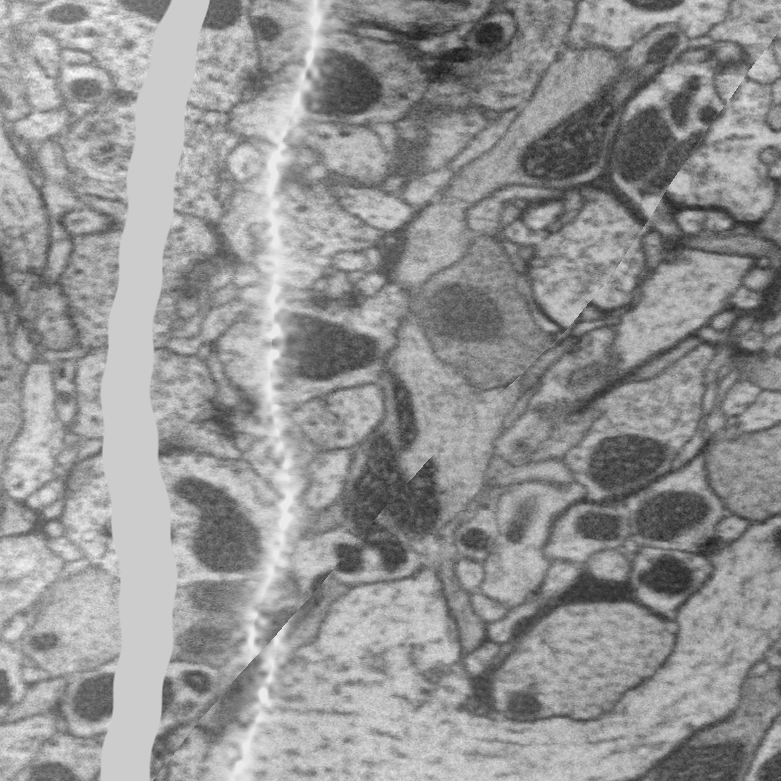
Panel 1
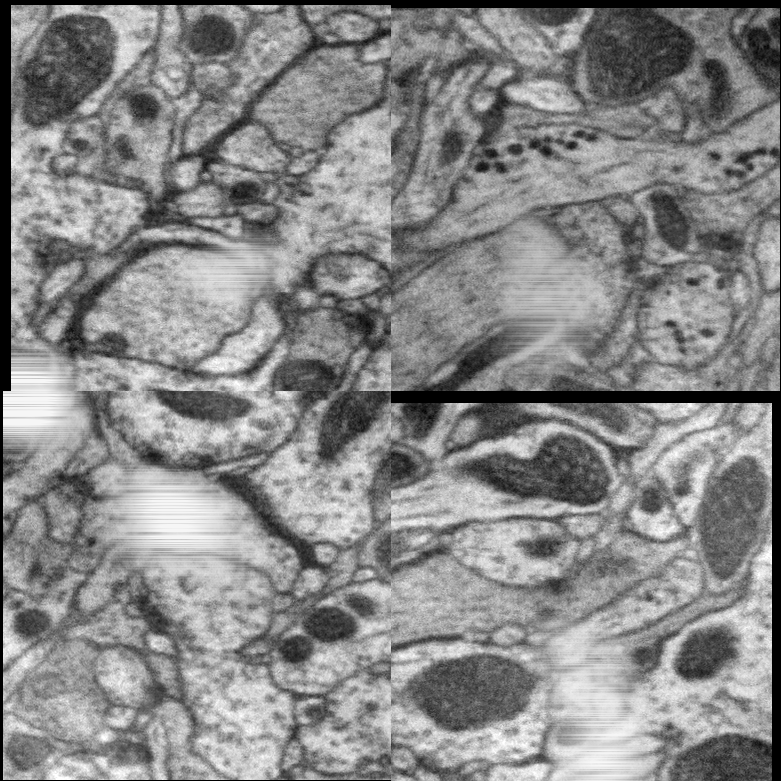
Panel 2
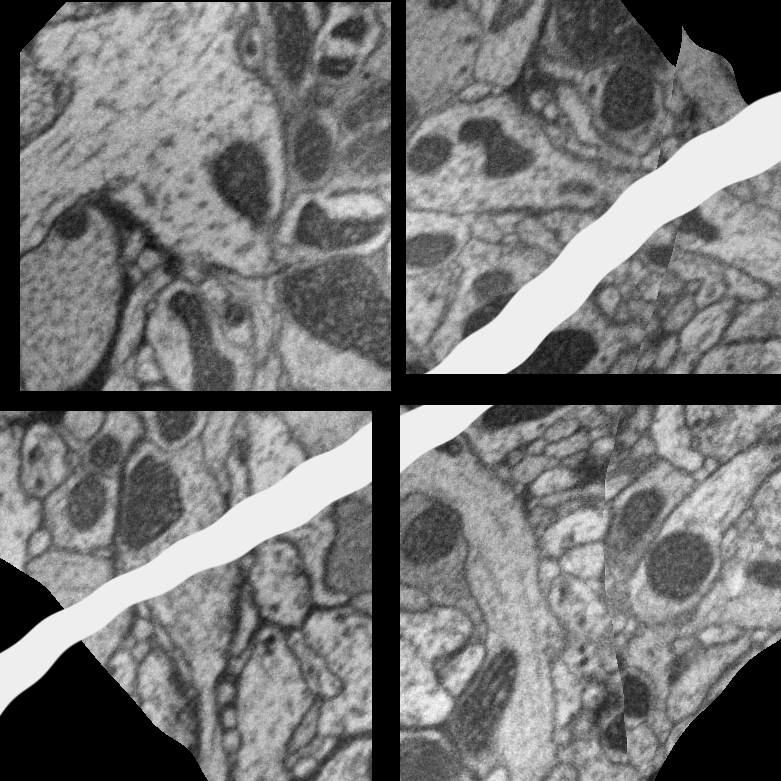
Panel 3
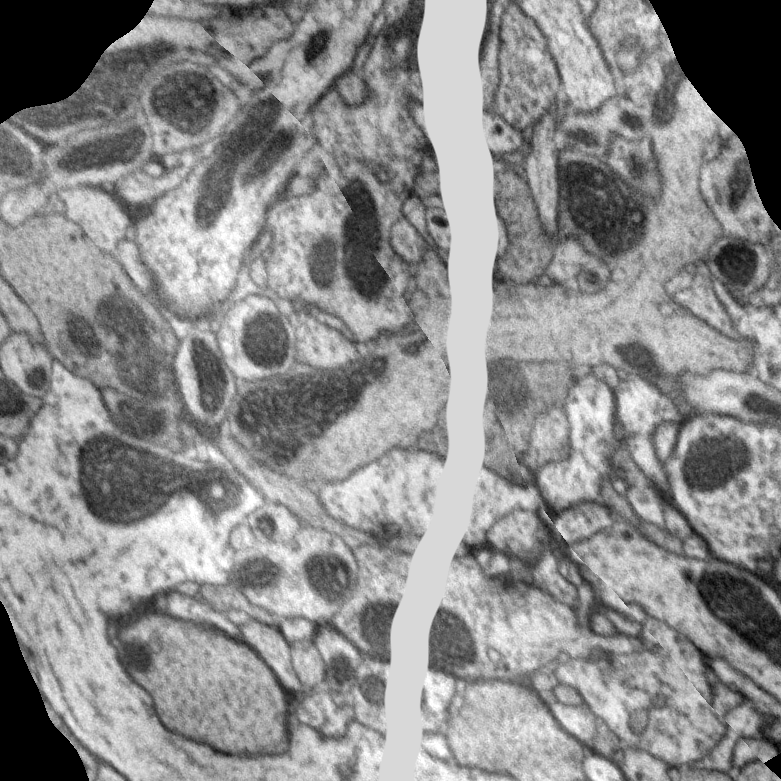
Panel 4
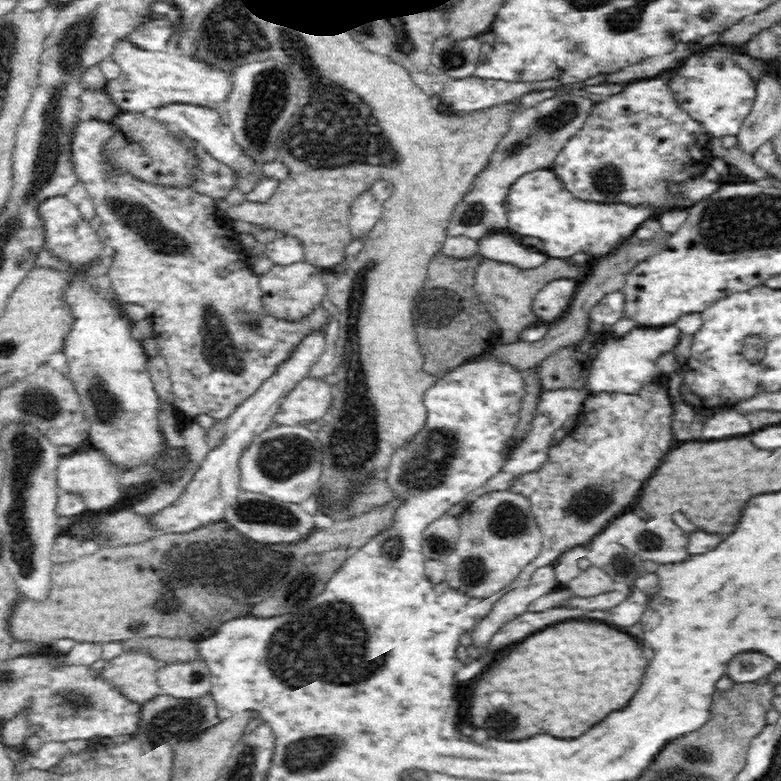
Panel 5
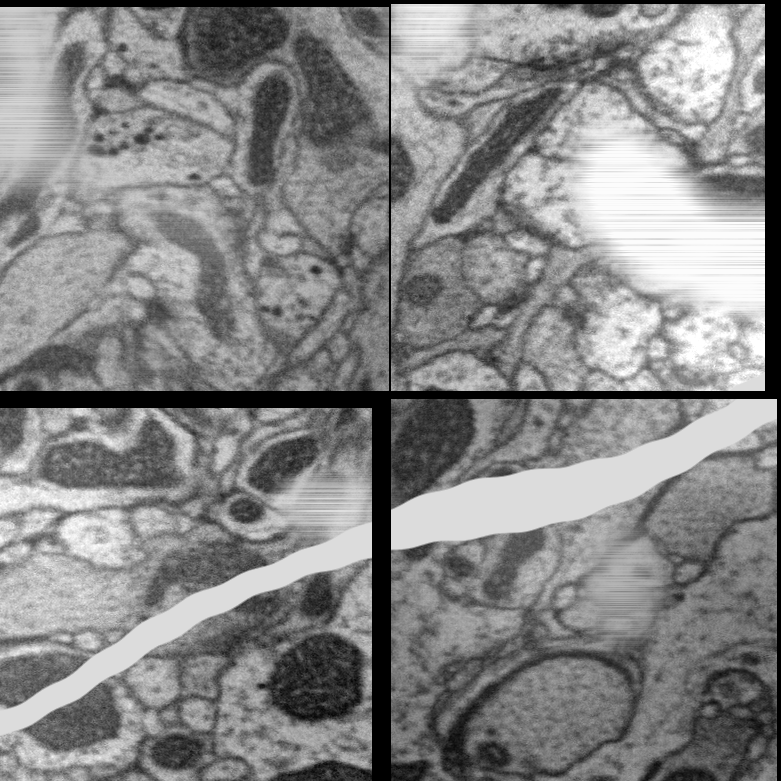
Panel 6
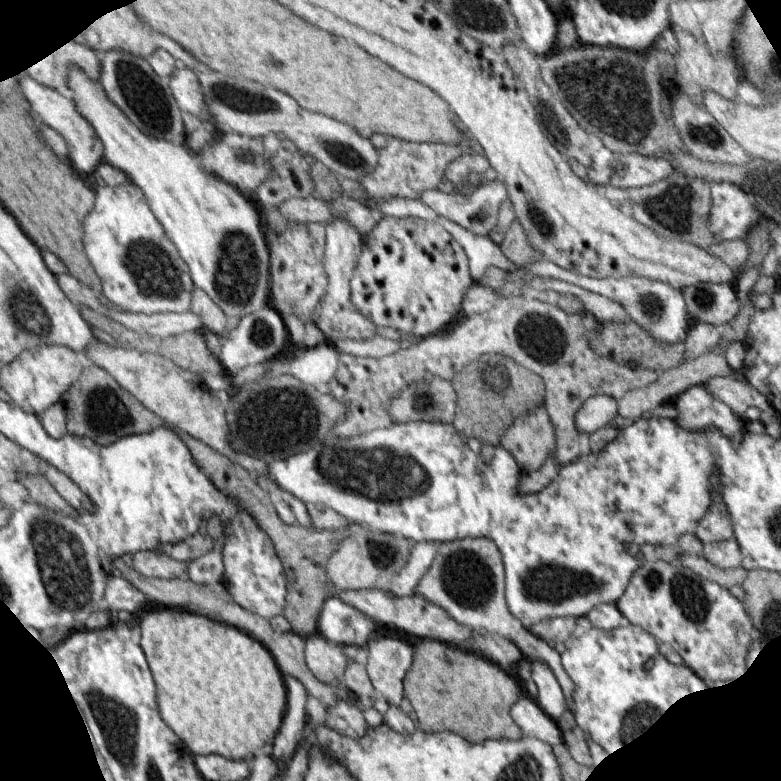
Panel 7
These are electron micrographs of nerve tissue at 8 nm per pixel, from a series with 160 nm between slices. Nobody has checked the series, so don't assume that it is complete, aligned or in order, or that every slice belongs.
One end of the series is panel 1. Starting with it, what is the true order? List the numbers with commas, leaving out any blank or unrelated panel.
1, 3, 4, 5, 6, 2, 7

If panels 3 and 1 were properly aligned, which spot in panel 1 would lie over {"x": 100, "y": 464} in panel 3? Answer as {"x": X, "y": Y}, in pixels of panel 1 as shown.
{"x": 628, "y": 531}

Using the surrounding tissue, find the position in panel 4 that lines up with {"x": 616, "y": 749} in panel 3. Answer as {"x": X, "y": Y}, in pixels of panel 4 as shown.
{"x": 755, "y": 274}

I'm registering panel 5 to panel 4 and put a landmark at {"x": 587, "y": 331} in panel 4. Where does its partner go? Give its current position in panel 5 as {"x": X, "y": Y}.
{"x": 431, "y": 211}

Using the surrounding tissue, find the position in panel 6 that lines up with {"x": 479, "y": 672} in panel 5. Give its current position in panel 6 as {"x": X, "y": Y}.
{"x": 470, "y": 704}

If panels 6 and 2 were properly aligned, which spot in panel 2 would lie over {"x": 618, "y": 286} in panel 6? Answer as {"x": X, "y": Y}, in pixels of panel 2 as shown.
{"x": 254, "y": 691}

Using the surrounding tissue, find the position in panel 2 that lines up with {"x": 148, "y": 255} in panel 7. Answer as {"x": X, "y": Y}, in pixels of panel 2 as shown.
{"x": 532, "y": 542}

